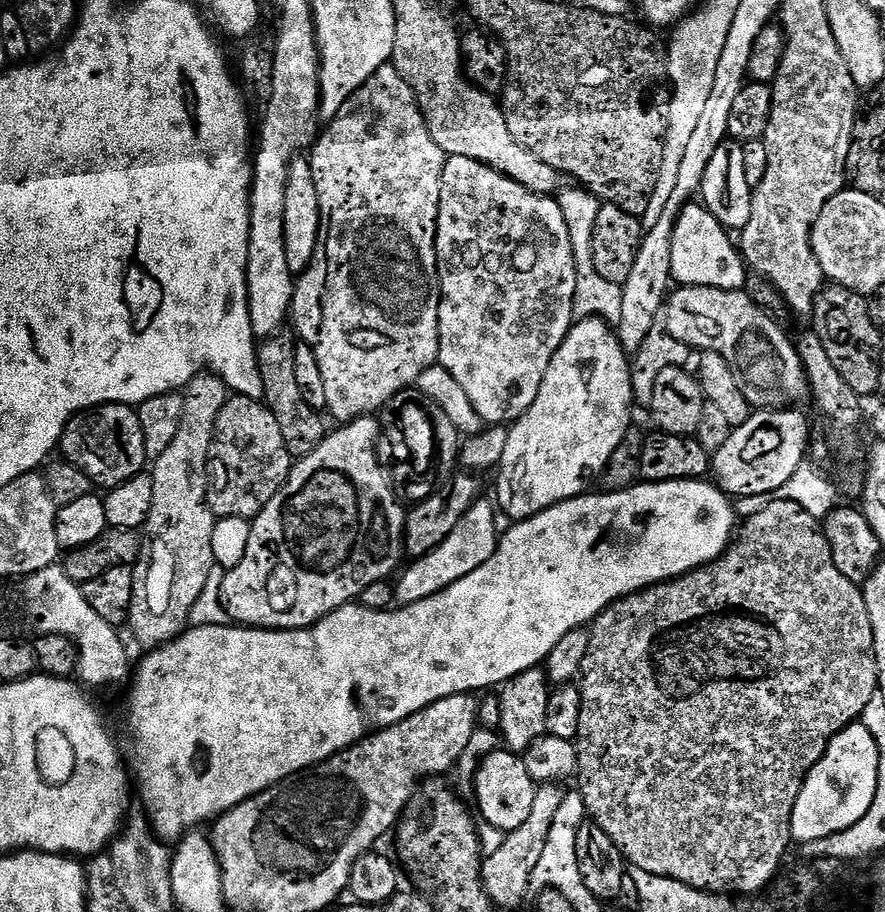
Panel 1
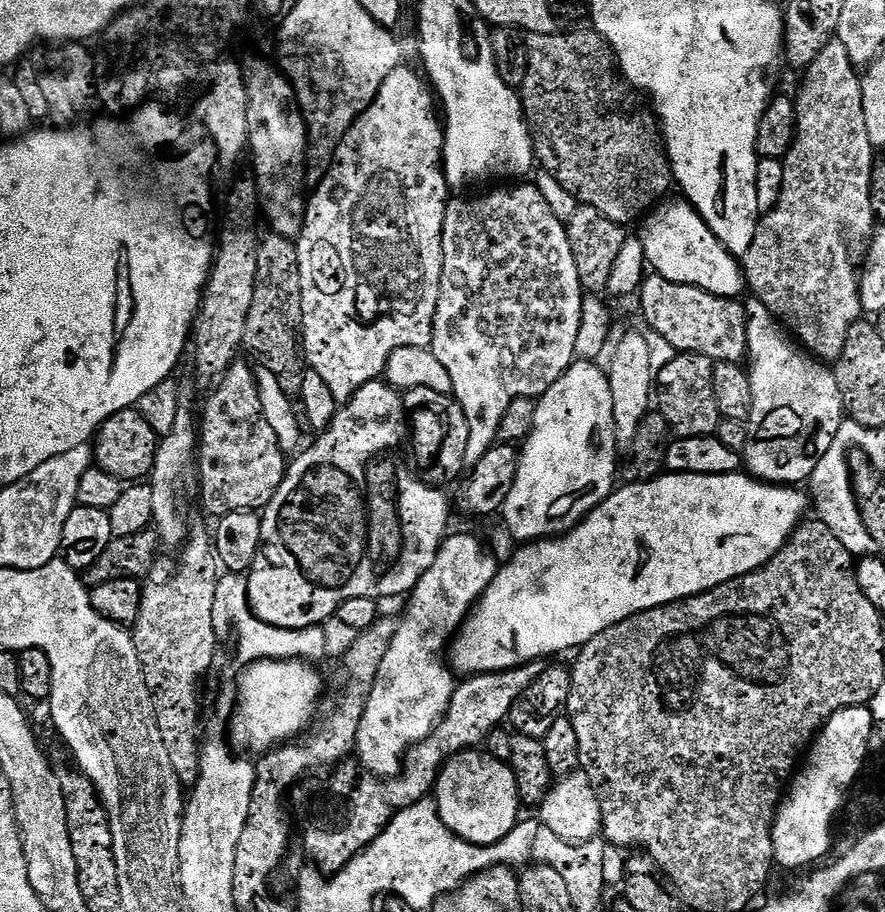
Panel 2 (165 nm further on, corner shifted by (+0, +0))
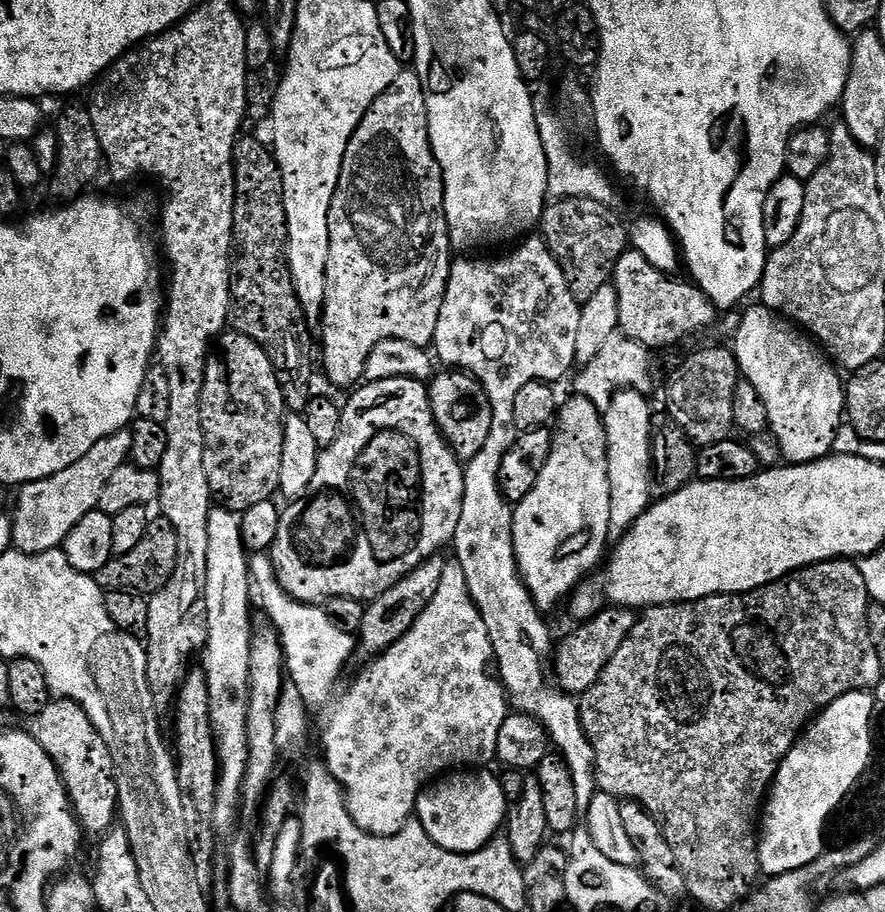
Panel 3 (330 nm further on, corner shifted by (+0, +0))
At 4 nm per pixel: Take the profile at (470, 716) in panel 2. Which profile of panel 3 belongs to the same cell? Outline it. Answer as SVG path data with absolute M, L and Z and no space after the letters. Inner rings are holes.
M608 606L596 613L589 620L583 621L569 636L564 636L554 648L556 656L556 680L560 691L573 698L583 696L590 686L598 680L602 670L618 652L618 646L625 641L630 630L636 625L638 616L633 609Z

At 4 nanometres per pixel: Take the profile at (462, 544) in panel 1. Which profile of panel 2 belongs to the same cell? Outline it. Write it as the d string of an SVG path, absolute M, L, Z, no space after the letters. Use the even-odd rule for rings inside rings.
M460 532L445 539L434 562L426 574L422 574L418 585L420 596L413 595L412 608L405 610L404 617L399 617L390 650L386 650L378 678L372 684L362 726L358 726L354 756L368 775L398 776L404 757L415 744L426 739L447 714L458 680L453 669L440 661L440 655L443 652L445 655L450 638L455 637L476 601L484 595L490 582L494 582L497 571L497 560L480 545L479 538Z

